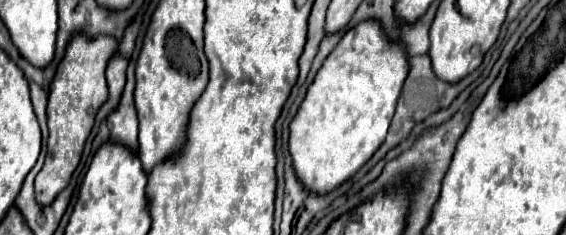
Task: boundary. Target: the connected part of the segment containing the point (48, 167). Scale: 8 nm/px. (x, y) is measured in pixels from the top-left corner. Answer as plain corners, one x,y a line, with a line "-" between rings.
98,36
98,40
74,40
56,70
48,94
48,156
44,168
36,176
36,202
40,206
50,206
52,200
68,186
82,158
82,150
94,128
96,114
100,106
108,100
106,66
116,52
118,42
106,36

